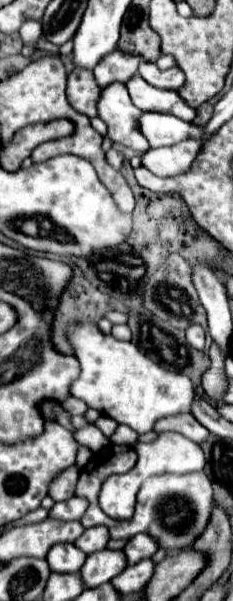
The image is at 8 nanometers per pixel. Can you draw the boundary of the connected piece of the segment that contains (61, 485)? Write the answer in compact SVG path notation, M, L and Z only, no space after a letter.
M76 465L67 468L67 470L64 470L62 474L59 474L59 476L53 480L53 484L51 484L51 488L49 488L49 496L51 496L55 502L73 498L77 478L79 478L79 468L77 468Z

